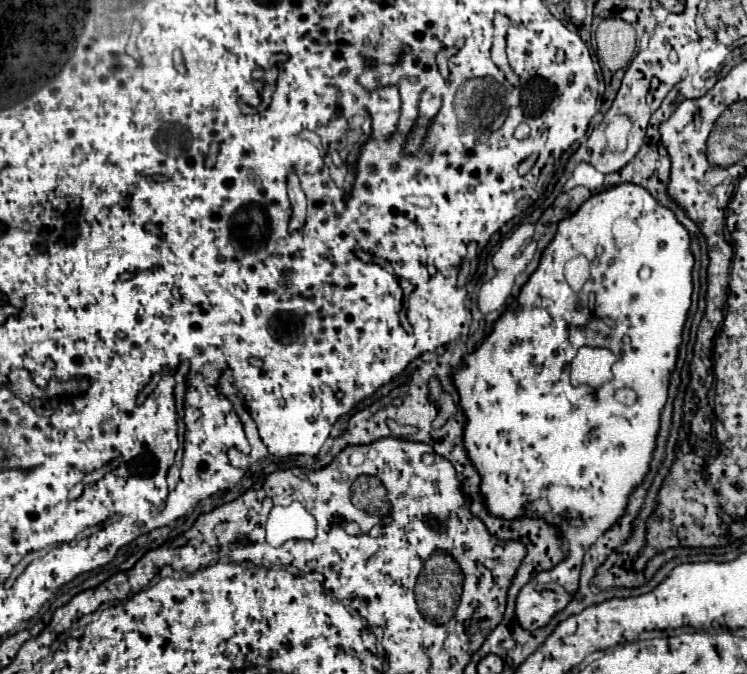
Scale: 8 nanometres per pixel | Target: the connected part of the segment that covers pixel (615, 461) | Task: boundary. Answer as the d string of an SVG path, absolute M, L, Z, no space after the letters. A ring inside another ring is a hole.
M620 184L608 188L586 200L576 214L558 224L554 240L544 250L538 270L520 290L516 304L500 316L492 334L476 352L464 358L466 366L454 374L460 404L468 418L464 446L482 476L480 490L490 514L512 520L524 514L530 502L544 498L551 511L543 518L549 524L562 523L561 531L568 538L568 556L552 570L534 576L516 598L516 618L526 630L546 626L570 602L578 590L586 550L624 514L630 492L648 472L660 428L660 412L668 398L670 372L676 366L682 328L690 308L692 266L694 258L688 232L668 208L660 206L642 186ZM596 246L602 246L604 252L600 254L600 268L596 268L596 318L590 321L588 312L580 312L580 294L568 286L562 270L570 258L580 254L594 260ZM604 320L612 320L614 328L606 326ZM628 328L634 328L634 340L622 340ZM582 346L607 348L620 356L618 368L614 368L614 380L602 384L598 390L588 386L574 388L570 384L570 362ZM618 388L634 390L636 402L632 406L616 402L614 394ZM562 512L568 512L570 518L580 518L582 524L570 526L562 520Z

